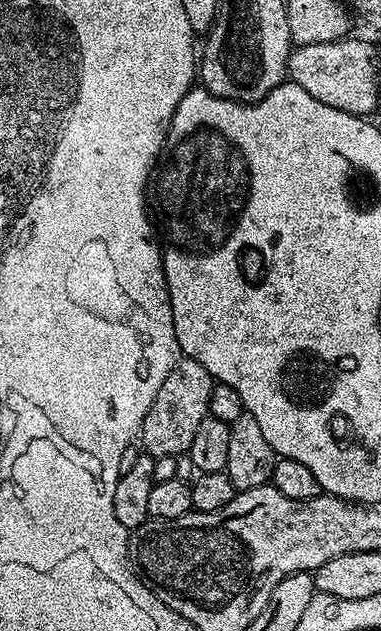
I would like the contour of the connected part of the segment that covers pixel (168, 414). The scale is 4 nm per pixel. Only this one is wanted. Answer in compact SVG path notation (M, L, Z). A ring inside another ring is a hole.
M181 357L177 361L174 369L170 369L170 377L166 377L166 381L162 381L162 389L158 389L158 397L154 397L154 405L150 405L150 413L146 413L144 423L140 427L138 443L143 454L151 455L153 459L157 460L171 455L180 457L188 452L190 441L194 441L194 433L198 429L198 425L202 425L202 421L209 418L208 406L213 382L212 375L206 373L206 369L202 369L202 365L198 365L198 361L187 357Z

